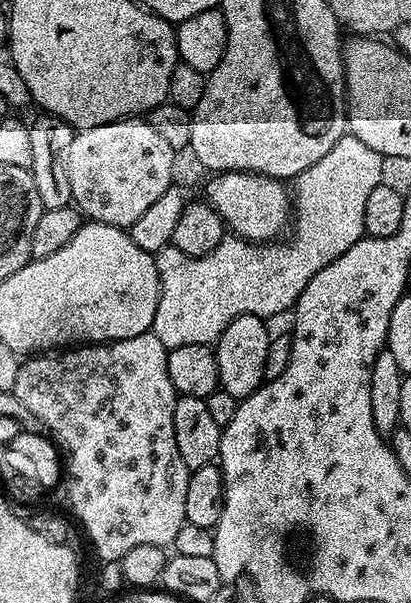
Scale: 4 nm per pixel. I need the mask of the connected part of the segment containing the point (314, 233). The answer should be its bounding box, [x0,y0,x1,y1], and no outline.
[153,132,384,350]

